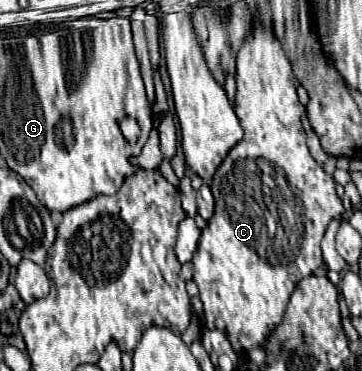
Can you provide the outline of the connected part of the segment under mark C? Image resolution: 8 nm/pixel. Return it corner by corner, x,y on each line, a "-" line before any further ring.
256,28
242,44
240,52
238,52
238,60
236,60
236,84
238,84
238,92
236,92
236,100
234,100
234,112
244,128
244,138
230,150
228,156
236,162
232,162
228,156
224,158
224,162
220,164
220,168
216,170
214,178
212,178
212,184
210,184
210,190
214,194
214,200
216,200
216,214
208,220
208,226
202,230
202,236
198,240
198,250
194,252
194,258
192,258
192,264
194,264
194,282
198,284
200,288
200,298
202,298
202,304
204,304
204,322
206,322
206,328
224,328
226,334
228,334
228,340
232,342
232,348
238,352
238,354
244,354
256,346
262,346
268,332
282,320
282,314
284,314
284,308
290,300
290,294
294,292
296,284
300,282
300,278
306,278
314,272
314,268
318,268
322,264
322,254
320,254
320,242
322,242
322,236
326,232
326,226
330,224
330,220
342,216
344,208
342,208
342,202
340,198
336,196
336,182
330,174
326,174
318,164
316,160
310,156
308,152
308,146
306,146
306,134
304,134
304,128
302,128
302,122
300,122
300,116
306,114
304,106
298,102
298,96
296,96
296,80
294,80
294,74
292,74
292,68
290,68
290,62
286,60
284,56
284,50
280,46
280,42
274,38
274,34
270,30
264,30
264,28

